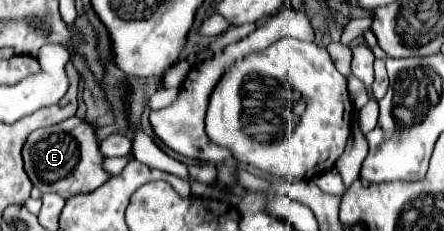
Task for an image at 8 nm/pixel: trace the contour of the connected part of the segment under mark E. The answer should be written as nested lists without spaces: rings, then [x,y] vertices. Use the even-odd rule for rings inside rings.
[[[77,116],[49,128],[35,130],[23,146],[23,160],[27,176],[31,178],[33,186],[39,188],[43,194],[53,192],[69,198],[73,194],[93,192],[111,178],[111,174],[103,170],[105,156],[99,150],[95,126],[87,120],[79,120]]]

